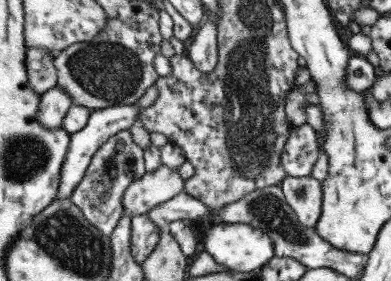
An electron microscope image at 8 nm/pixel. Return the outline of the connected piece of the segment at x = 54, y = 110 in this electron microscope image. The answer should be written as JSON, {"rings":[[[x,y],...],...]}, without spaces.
{"rings":[[[55,85],[40,93],[36,118],[45,131],[61,129],[61,122],[66,111],[71,107],[72,99],[69,94]]]}

